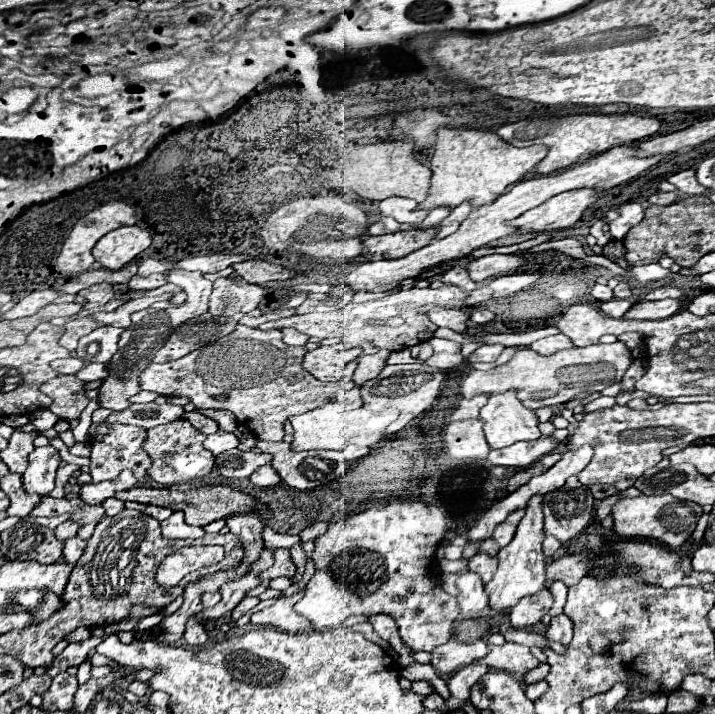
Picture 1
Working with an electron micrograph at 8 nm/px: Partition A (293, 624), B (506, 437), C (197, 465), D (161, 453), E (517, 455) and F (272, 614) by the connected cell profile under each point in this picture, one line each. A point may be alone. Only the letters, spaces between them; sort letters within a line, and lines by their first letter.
A F
B
C D
E

